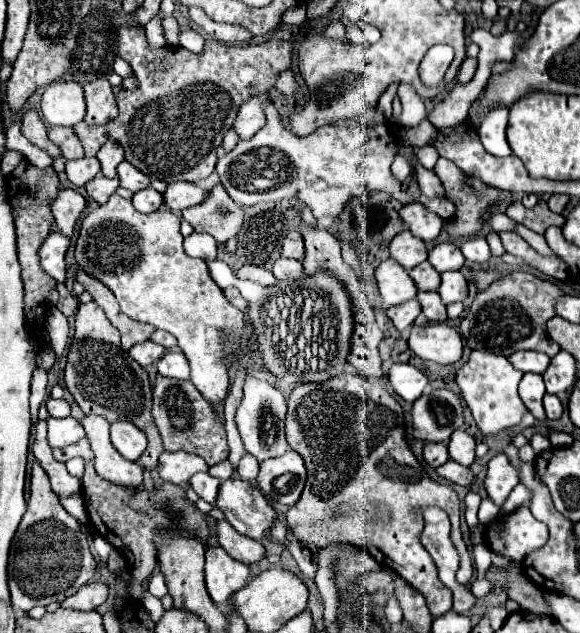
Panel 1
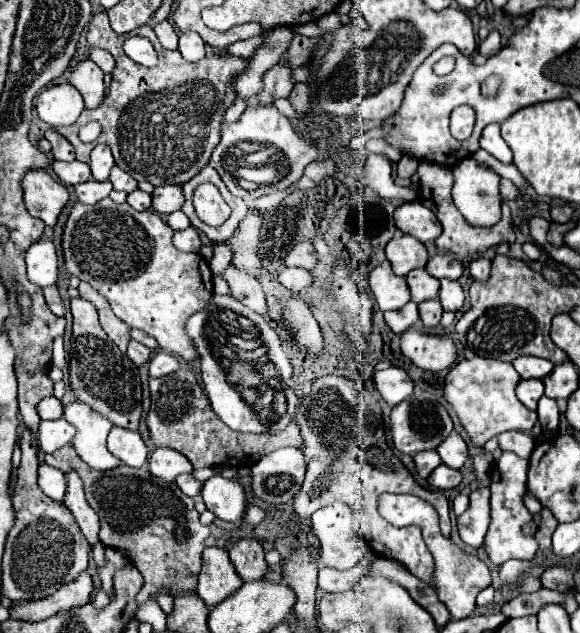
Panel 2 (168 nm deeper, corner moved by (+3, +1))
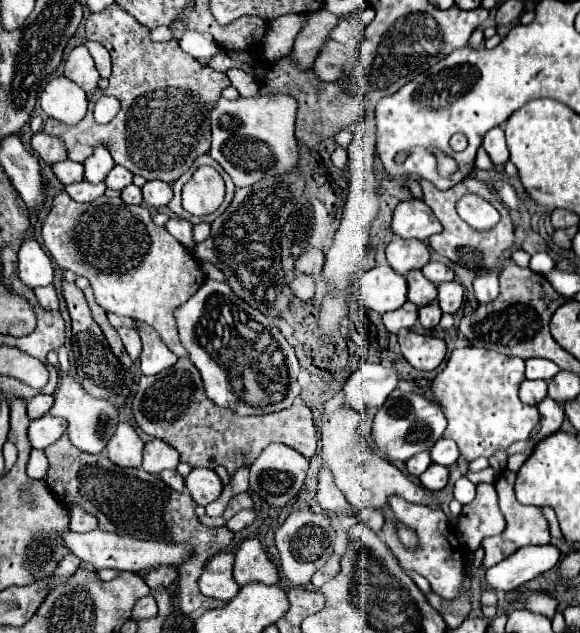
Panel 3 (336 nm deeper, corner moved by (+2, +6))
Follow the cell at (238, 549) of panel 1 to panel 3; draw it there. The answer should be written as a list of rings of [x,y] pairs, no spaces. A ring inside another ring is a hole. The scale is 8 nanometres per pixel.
[[[246,539],[234,555],[234,579],[238,585],[252,581],[274,585],[278,581],[278,567],[268,559],[258,539]]]

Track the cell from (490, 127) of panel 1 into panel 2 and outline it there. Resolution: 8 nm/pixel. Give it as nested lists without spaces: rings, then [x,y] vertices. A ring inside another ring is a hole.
[[[489,124],[481,136],[481,148],[495,156],[499,162],[511,162],[511,148],[505,144],[499,132],[499,124]]]

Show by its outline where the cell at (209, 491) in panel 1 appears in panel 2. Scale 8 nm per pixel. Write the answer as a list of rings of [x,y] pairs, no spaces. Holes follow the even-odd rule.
[[[179,474],[179,476],[175,478],[175,484],[181,488],[183,494],[187,494],[187,496],[191,496],[191,498],[197,498],[199,492],[201,492],[201,482],[195,480],[195,478],[189,476],[189,474]]]

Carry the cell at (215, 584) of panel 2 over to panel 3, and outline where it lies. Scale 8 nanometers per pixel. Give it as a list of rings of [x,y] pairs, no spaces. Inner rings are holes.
[[[218,553],[214,555],[200,579],[198,579],[198,587],[206,597],[212,599],[220,599],[220,601],[230,601],[236,593],[238,593],[238,583],[232,577],[232,565],[234,565],[234,555],[232,553]]]

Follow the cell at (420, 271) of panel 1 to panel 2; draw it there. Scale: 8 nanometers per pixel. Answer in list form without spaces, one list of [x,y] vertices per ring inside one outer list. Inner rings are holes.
[[[421,268],[411,270],[407,274],[407,284],[409,284],[411,300],[415,304],[425,302],[425,300],[435,300],[439,294],[439,280],[425,274],[425,270],[421,270]]]

